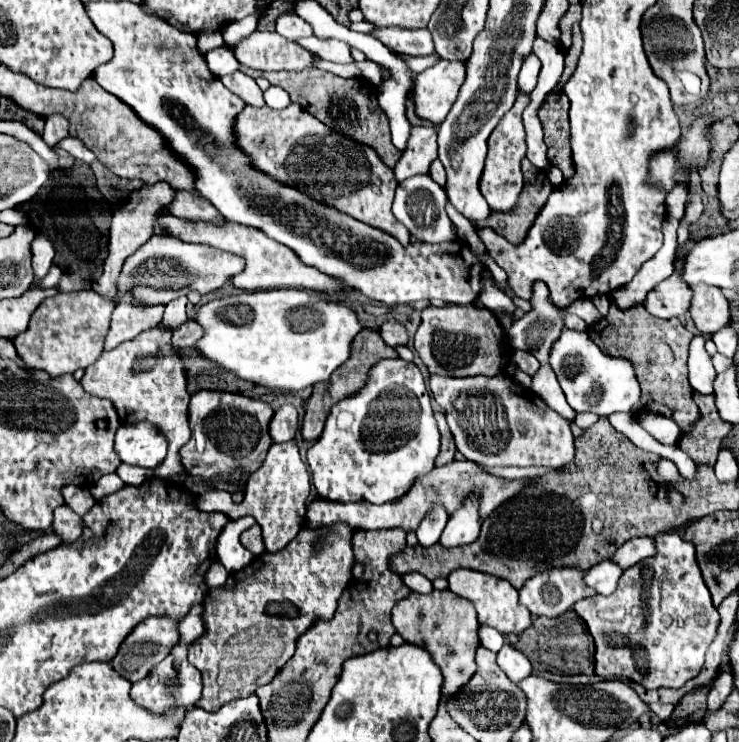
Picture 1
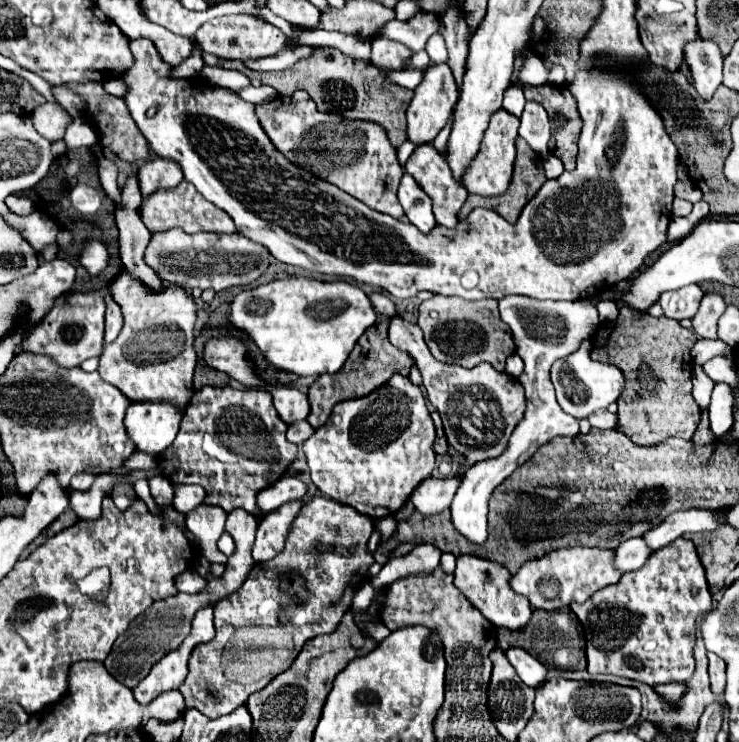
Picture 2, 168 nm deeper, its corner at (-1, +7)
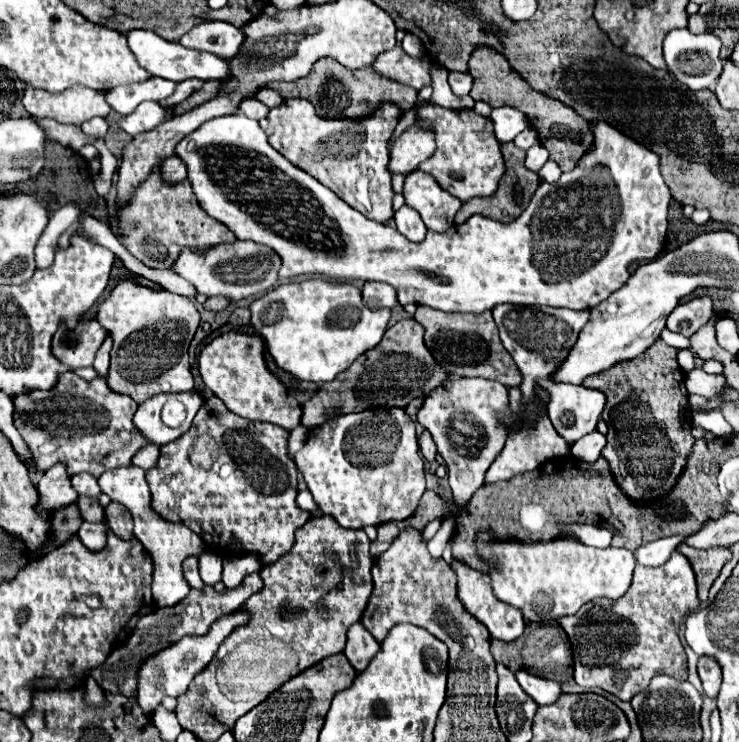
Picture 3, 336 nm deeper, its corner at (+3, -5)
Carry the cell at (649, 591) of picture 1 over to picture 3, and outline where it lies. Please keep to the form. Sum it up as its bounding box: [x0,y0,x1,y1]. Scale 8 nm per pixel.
[557,552,699,702]

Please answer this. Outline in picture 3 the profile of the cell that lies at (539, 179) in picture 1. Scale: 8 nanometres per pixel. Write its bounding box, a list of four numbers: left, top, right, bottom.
[455,142,539,224]

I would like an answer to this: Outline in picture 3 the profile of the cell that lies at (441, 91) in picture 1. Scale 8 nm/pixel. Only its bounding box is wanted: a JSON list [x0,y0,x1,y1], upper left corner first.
[389,128,435,174]

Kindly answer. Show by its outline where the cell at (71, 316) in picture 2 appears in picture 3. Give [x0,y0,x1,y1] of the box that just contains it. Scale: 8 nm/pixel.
[53,320,107,368]

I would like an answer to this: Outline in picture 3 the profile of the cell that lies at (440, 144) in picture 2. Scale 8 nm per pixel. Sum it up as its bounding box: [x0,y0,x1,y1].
[449,72,471,96]

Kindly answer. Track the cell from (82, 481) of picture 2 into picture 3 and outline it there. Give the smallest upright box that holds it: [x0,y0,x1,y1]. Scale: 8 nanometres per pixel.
[71,472,101,498]

